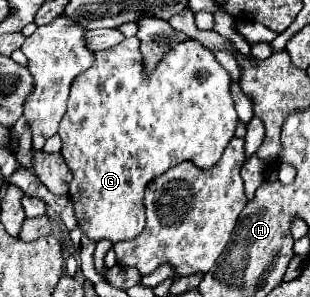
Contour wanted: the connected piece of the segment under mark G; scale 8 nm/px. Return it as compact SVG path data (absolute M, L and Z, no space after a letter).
M94 29L86 33L88 47L94 53L94 65L74 79L68 97L68 109L60 121L58 135L62 139L62 157L66 159L74 179L70 183L70 199L78 227L92 241L108 239L112 243L130 241L144 229L144 189L150 179L182 161L192 161L200 169L210 169L234 137L238 115L230 97L230 75L220 67L214 55L198 45L198 41L182 41L158 61L156 69L146 73L138 37L124 39L118 29Z

